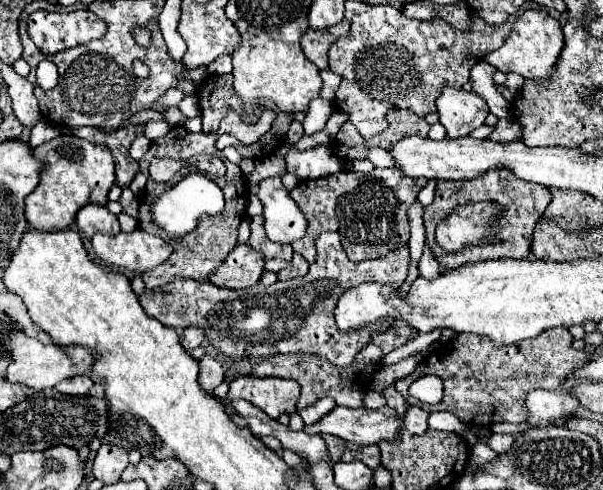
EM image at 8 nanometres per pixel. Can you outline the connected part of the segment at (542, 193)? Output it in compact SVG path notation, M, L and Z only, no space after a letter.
M492 167L492 171L486 171L486 175L480 175L478 179L470 179L470 181L454 181L454 183L438 181L436 199L424 211L426 243L432 247L432 251L436 251L436 253L442 251L442 249L436 247L434 229L438 225L438 221L442 221L454 207L464 205L468 201L472 201L472 203L476 203L476 201L498 201L498 205L502 205L502 209L504 209L500 219L510 219L512 221L512 231L502 231L502 241L506 241L506 255L514 257L514 259L522 259L522 257L526 257L528 247L532 243L534 225L544 215L544 209L550 203L550 199L552 199L552 195L550 195L548 187L526 183L526 181L518 179L512 171L506 171L506 167Z

